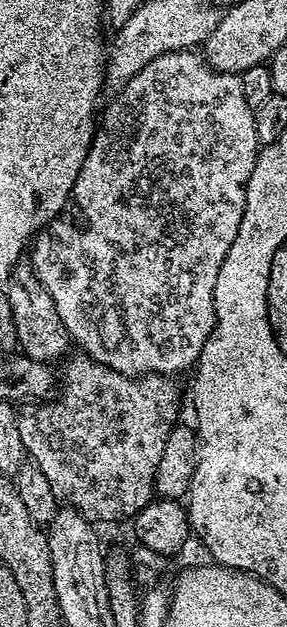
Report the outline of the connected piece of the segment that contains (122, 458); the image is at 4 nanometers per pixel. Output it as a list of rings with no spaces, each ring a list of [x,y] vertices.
[[[70,355],[64,361],[65,385],[59,388],[61,400],[29,402],[18,411],[23,446],[28,459],[43,470],[47,482],[51,482],[51,490],[58,501],[76,508],[83,518],[90,522],[102,520],[105,524],[125,520],[128,516],[129,519],[136,518],[155,499],[155,474],[159,470],[167,438],[179,420],[177,411],[181,408],[181,392],[173,381],[176,379],[168,375],[125,376],[95,362],[90,356],[76,355]]]

